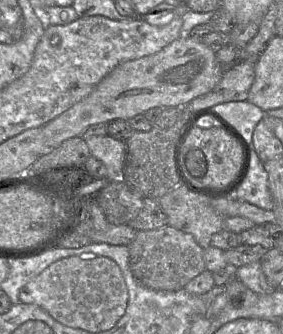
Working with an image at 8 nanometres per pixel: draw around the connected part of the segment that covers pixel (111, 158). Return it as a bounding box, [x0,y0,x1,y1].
[85,135,126,180]

